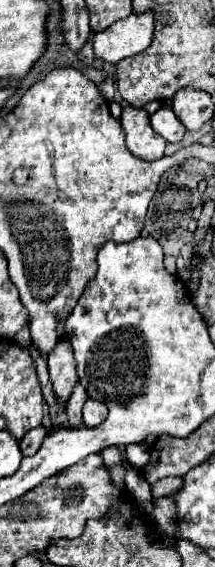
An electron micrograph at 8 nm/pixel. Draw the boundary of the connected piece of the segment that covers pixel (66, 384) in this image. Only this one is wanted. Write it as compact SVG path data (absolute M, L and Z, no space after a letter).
M60 342L48 356L48 370L50 380L54 386L54 396L60 406L66 406L72 390L78 384L76 374L76 362L72 358L72 348L68 348L68 342Z

